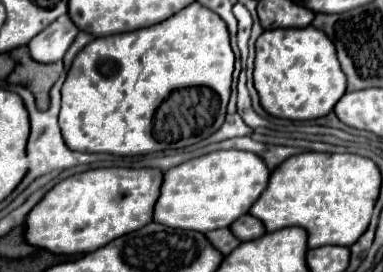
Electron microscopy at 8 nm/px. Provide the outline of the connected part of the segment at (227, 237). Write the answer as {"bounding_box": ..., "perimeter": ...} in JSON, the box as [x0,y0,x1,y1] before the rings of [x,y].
{"bounding_box":[207,229,241,255],"perimeter":[[[215,229],[215,231],[207,233],[207,239],[221,255],[231,253],[241,243],[237,237],[233,237],[233,233],[229,229]]]}

